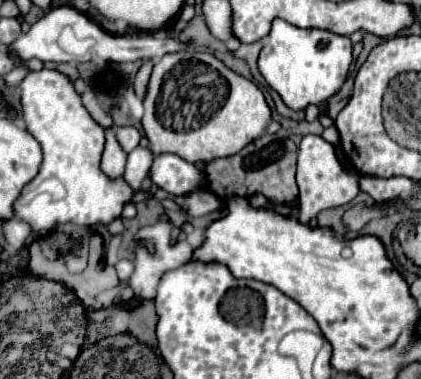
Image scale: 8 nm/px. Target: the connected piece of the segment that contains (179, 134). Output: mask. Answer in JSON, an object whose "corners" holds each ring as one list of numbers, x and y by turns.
{"corners":[[180,50,174,54,166,54,154,62,154,72,148,84,144,108,146,114,142,118,142,126,154,154,170,152,194,164,234,156,246,144,262,136,268,128,268,122,272,120,270,106,266,104,262,90,252,80,232,72,216,56,196,50]]}

